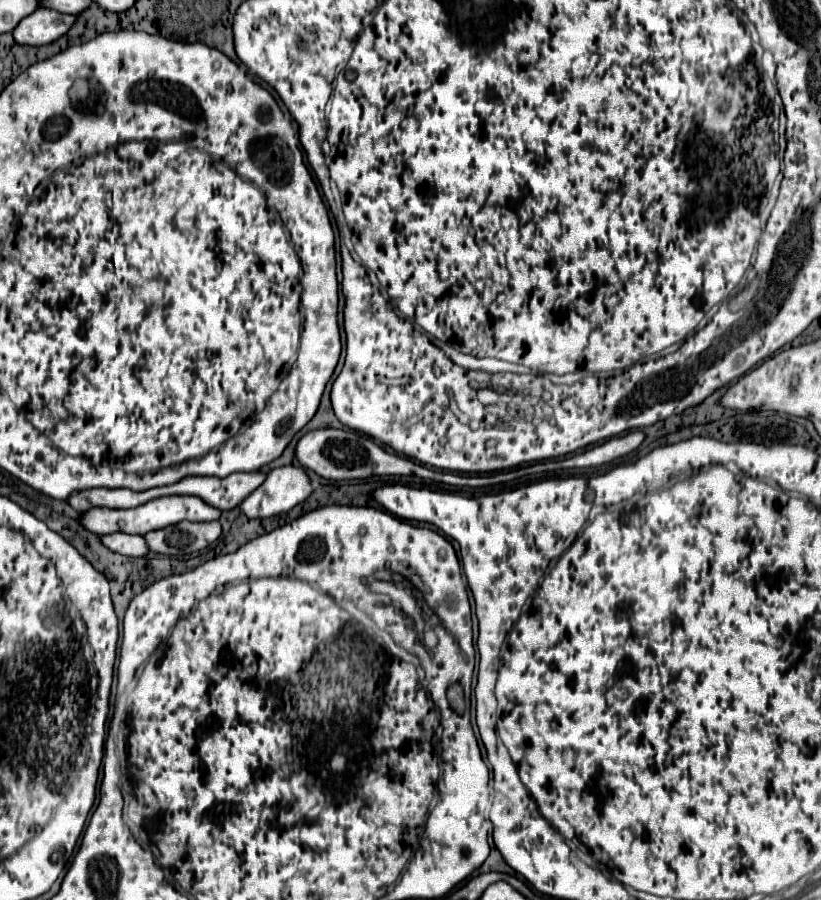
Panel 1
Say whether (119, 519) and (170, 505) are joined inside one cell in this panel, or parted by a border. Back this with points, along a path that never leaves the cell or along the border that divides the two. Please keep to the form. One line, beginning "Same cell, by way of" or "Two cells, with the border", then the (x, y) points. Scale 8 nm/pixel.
Same cell, by way of (152, 514)

